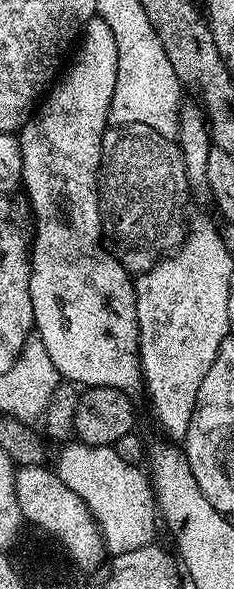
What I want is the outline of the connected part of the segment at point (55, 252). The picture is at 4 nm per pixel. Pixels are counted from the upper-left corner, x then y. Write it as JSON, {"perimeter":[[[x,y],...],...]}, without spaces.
{"perimeter":[[[99,16],[89,19],[80,42],[73,63],[64,67],[55,85],[44,95],[39,109],[19,131],[23,160],[21,181],[35,219],[35,237],[31,247],[33,324],[62,379],[77,384],[85,382],[86,387],[110,386],[116,390],[134,392],[137,389],[140,391],[143,386],[137,288],[134,279],[129,279],[124,264],[105,247],[107,238],[103,233],[97,189],[101,141],[110,121],[108,118],[111,117],[109,105],[115,92],[119,56],[115,48],[115,36],[111,36],[111,28],[107,28]]]}

